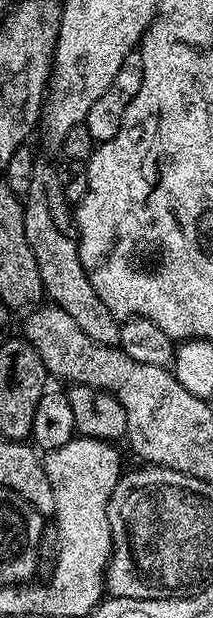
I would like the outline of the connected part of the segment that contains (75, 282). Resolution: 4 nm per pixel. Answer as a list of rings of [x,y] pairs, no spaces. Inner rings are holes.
[[[36,163],[33,167],[33,183],[29,183],[23,205],[23,222],[25,239],[37,259],[43,292],[50,304],[65,311],[65,315],[69,315],[69,319],[73,319],[73,323],[77,323],[77,327],[81,327],[81,331],[85,331],[85,335],[89,335],[89,339],[98,345],[118,346],[120,318],[109,311],[101,295],[93,291],[93,283],[89,283],[79,258],[79,239],[75,231],[73,209],[67,204],[65,195],[61,195],[54,164]]]

